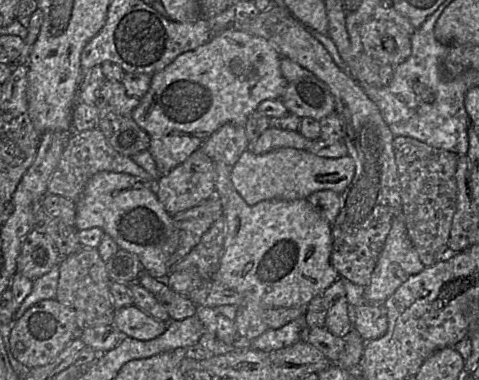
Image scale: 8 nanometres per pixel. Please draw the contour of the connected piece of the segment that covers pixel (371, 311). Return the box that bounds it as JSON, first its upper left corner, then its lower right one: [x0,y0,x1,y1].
[350,304,388,342]

